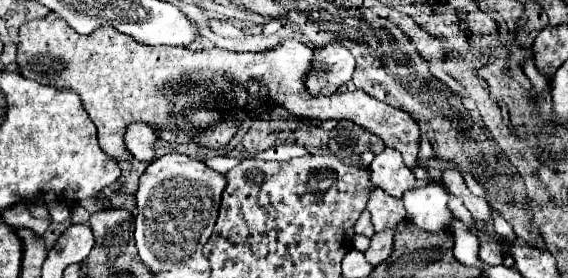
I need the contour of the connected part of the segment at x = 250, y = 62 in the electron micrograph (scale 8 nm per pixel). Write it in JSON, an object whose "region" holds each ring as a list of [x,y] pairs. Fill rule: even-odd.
{"region":[[[54,16],[54,18],[38,18],[38,20],[30,20],[30,22],[24,22],[22,26],[20,26],[20,30],[18,30],[18,50],[16,50],[16,54],[18,54],[18,58],[16,58],[16,62],[18,62],[18,68],[20,68],[20,74],[24,76],[24,78],[34,78],[34,80],[38,80],[38,82],[44,82],[46,86],[54,86],[54,88],[70,88],[70,90],[74,90],[74,92],[78,92],[78,96],[82,98],[82,104],[84,104],[84,108],[86,108],[86,112],[88,112],[88,116],[90,116],[90,120],[94,122],[94,126],[98,128],[98,140],[100,140],[100,146],[104,148],[104,152],[112,158],[112,160],[116,160],[116,162],[122,162],[122,160],[130,160],[132,158],[132,154],[128,152],[128,148],[126,148],[126,144],[124,144],[124,134],[126,134],[126,130],[128,130],[128,126],[130,124],[134,124],[134,122],[144,122],[144,124],[148,124],[148,126],[152,126],[152,128],[156,128],[158,132],[164,132],[164,130],[174,130],[176,128],[176,114],[182,114],[182,112],[178,112],[176,110],[176,98],[180,96],[180,94],[186,94],[186,92],[182,92],[184,88],[182,86],[186,86],[186,88],[208,88],[208,84],[214,84],[214,86],[218,86],[218,90],[222,92],[224,88],[242,88],[246,94],[250,94],[254,100],[260,100],[260,102],[268,102],[270,106],[280,106],[280,108],[284,108],[290,116],[294,116],[294,118],[300,118],[300,120],[342,120],[342,118],[346,118],[346,120],[352,120],[354,124],[358,124],[358,126],[362,126],[362,128],[366,128],[366,130],[370,130],[370,132],[374,132],[376,136],[380,136],[390,148],[394,148],[394,150],[398,150],[400,154],[402,154],[402,158],[404,158],[404,164],[414,172],[414,176],[418,178],[418,180],[428,180],[430,176],[428,176],[428,172],[426,172],[426,168],[424,166],[420,166],[418,164],[418,150],[420,150],[420,126],[418,126],[418,122],[408,114],[408,112],[404,112],[404,110],[400,110],[400,108],[394,108],[394,106],[390,106],[390,104],[382,104],[380,100],[374,100],[370,94],[366,94],[366,92],[362,92],[362,90],[352,90],[352,92],[334,92],[334,94],[328,94],[328,96],[324,96],[324,94],[316,94],[316,96],[312,96],[310,92],[308,92],[308,88],[306,88],[306,82],[308,82],[308,74],[310,74],[310,68],[312,68],[312,50],[306,46],[306,44],[302,44],[302,42],[298,42],[298,40],[284,40],[284,42],[280,42],[276,48],[272,48],[272,50],[266,50],[266,52],[256,52],[256,54],[252,54],[252,52],[248,52],[248,54],[234,54],[234,52],[228,52],[228,50],[220,50],[220,48],[212,48],[212,50],[188,50],[188,48],[184,48],[184,46],[146,46],[146,44],[138,44],[132,36],[126,36],[126,34],[122,34],[122,32],[116,32],[114,28],[98,28],[96,32],[92,32],[92,34],[88,34],[88,36],[82,36],[82,34],[78,34],[78,32],[74,32],[74,28],[70,28],[68,24],[66,24],[66,20],[62,20],[62,18],[58,18],[58,16]]]}

